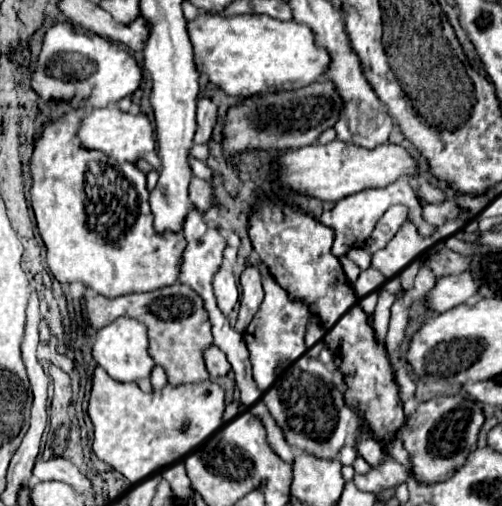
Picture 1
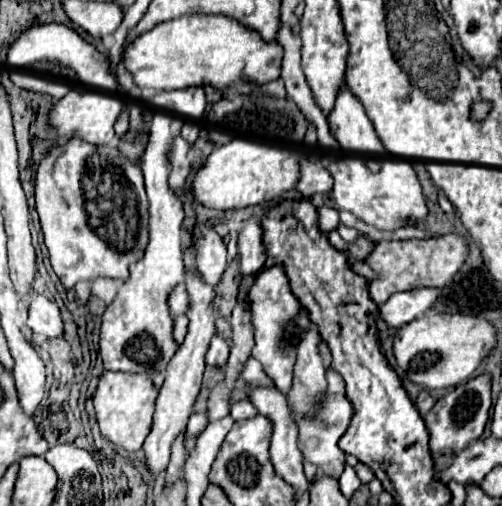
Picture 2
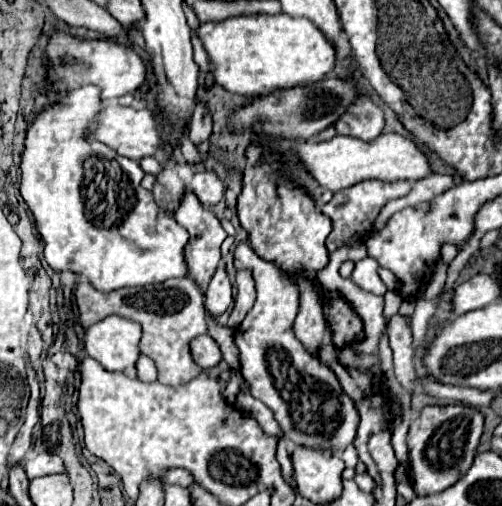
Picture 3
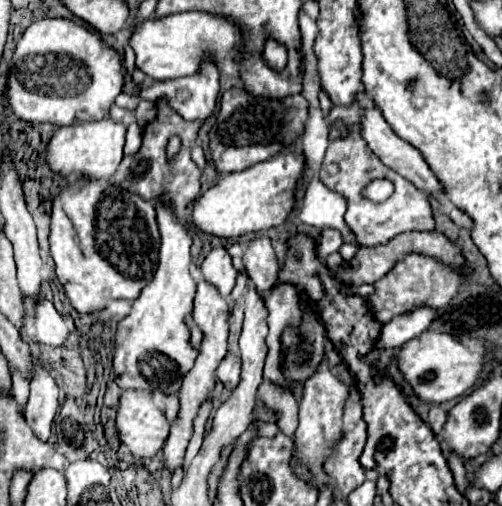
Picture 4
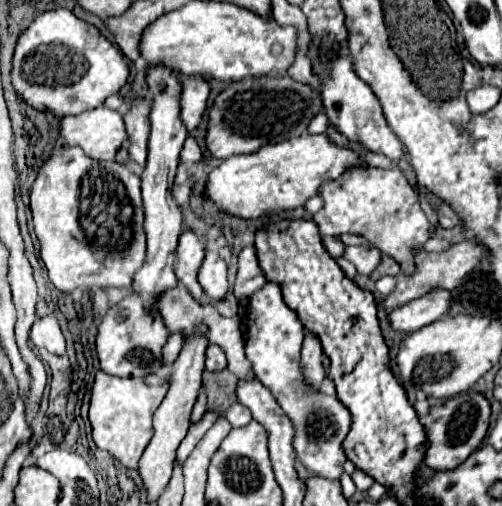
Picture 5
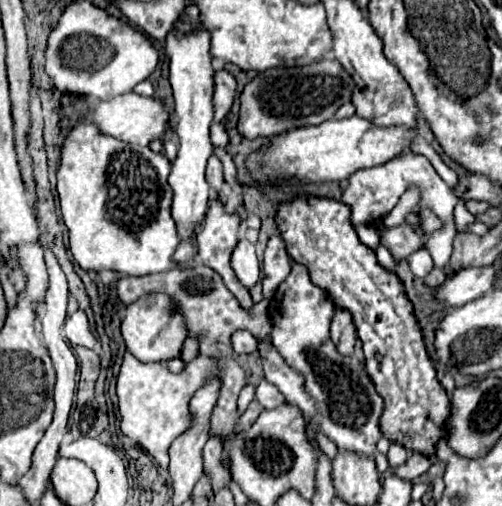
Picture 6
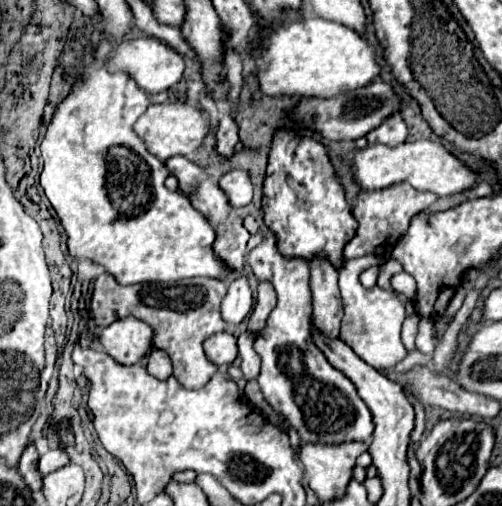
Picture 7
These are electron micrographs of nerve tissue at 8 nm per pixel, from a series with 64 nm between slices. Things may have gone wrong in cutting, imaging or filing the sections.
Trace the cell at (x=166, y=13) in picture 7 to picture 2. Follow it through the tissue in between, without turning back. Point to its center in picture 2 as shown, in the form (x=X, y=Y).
(x=104, y=17)

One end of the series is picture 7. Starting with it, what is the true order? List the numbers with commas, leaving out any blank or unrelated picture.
7, 3, 1, 6, 5, 2, 4

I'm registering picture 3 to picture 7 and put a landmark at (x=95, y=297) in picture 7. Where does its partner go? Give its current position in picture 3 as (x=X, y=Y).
(x=75, y=302)

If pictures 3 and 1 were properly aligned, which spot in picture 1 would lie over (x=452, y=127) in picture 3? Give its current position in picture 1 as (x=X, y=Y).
(x=457, y=132)

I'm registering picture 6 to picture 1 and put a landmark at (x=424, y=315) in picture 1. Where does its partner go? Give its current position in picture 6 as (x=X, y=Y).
(x=459, y=303)

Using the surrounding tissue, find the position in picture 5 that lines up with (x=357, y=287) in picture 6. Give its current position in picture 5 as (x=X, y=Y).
(x=328, y=305)

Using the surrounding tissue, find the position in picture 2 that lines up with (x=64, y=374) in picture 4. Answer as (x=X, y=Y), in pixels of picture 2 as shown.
(x=51, y=357)

